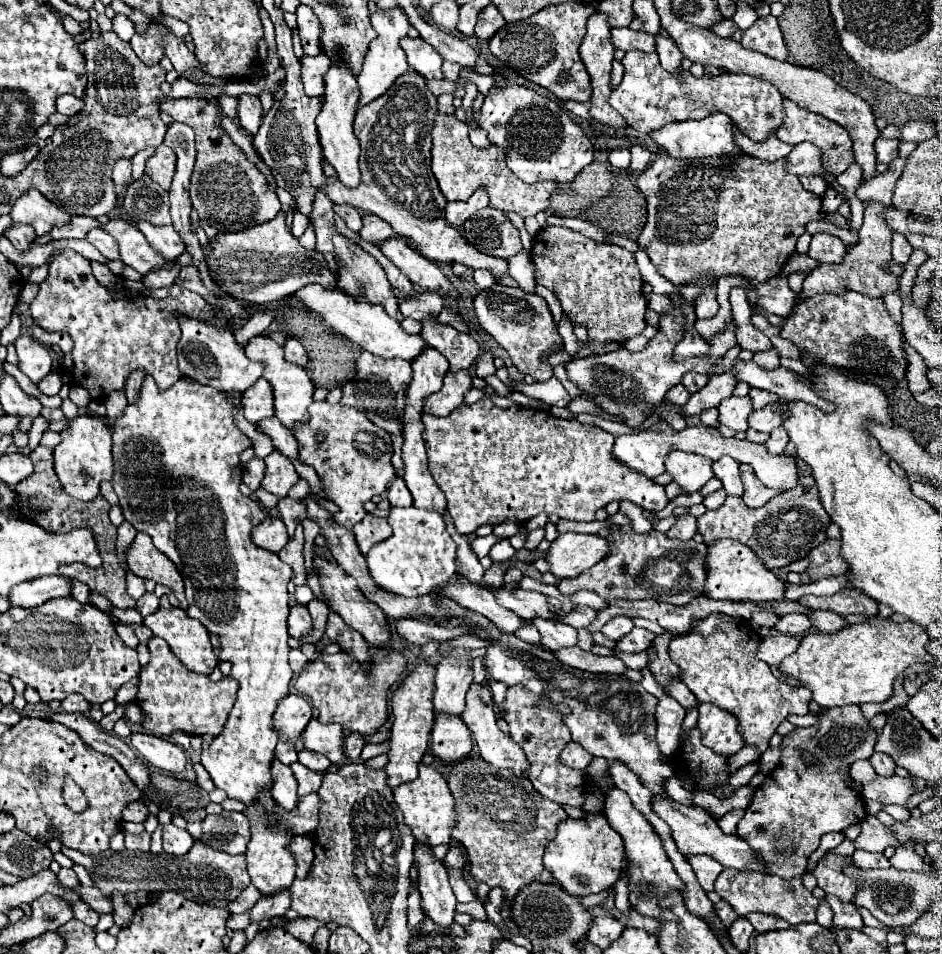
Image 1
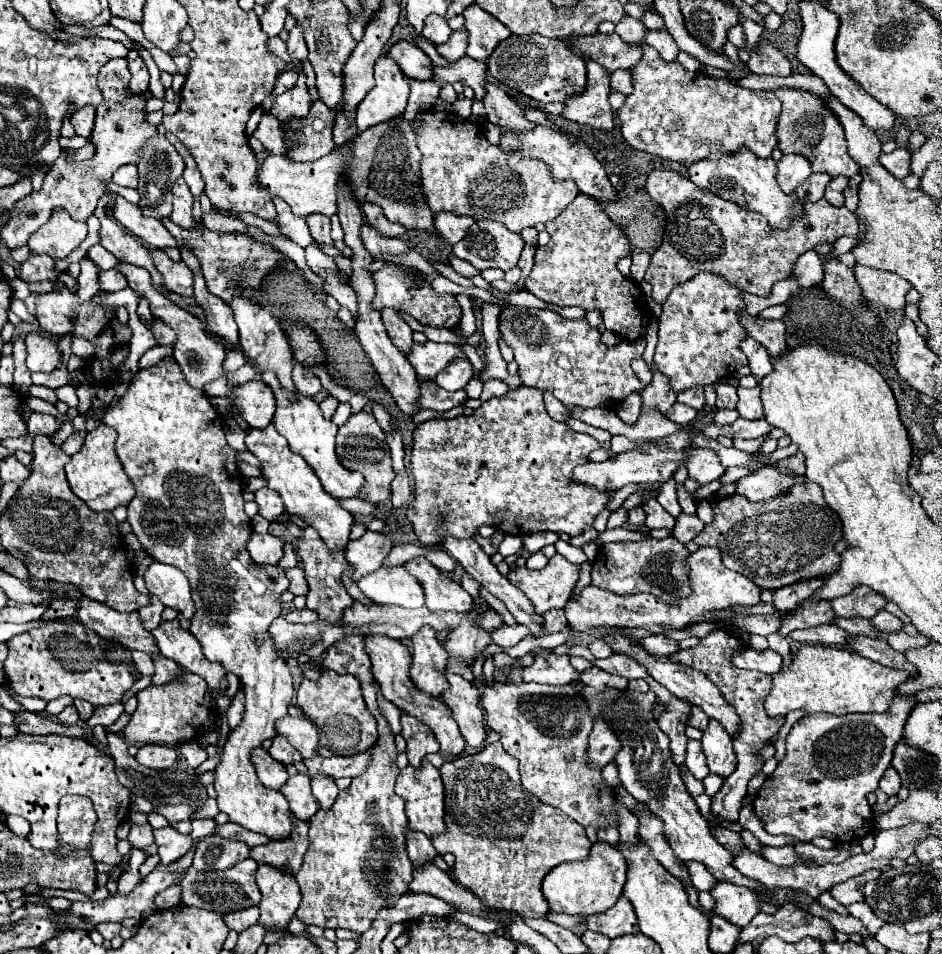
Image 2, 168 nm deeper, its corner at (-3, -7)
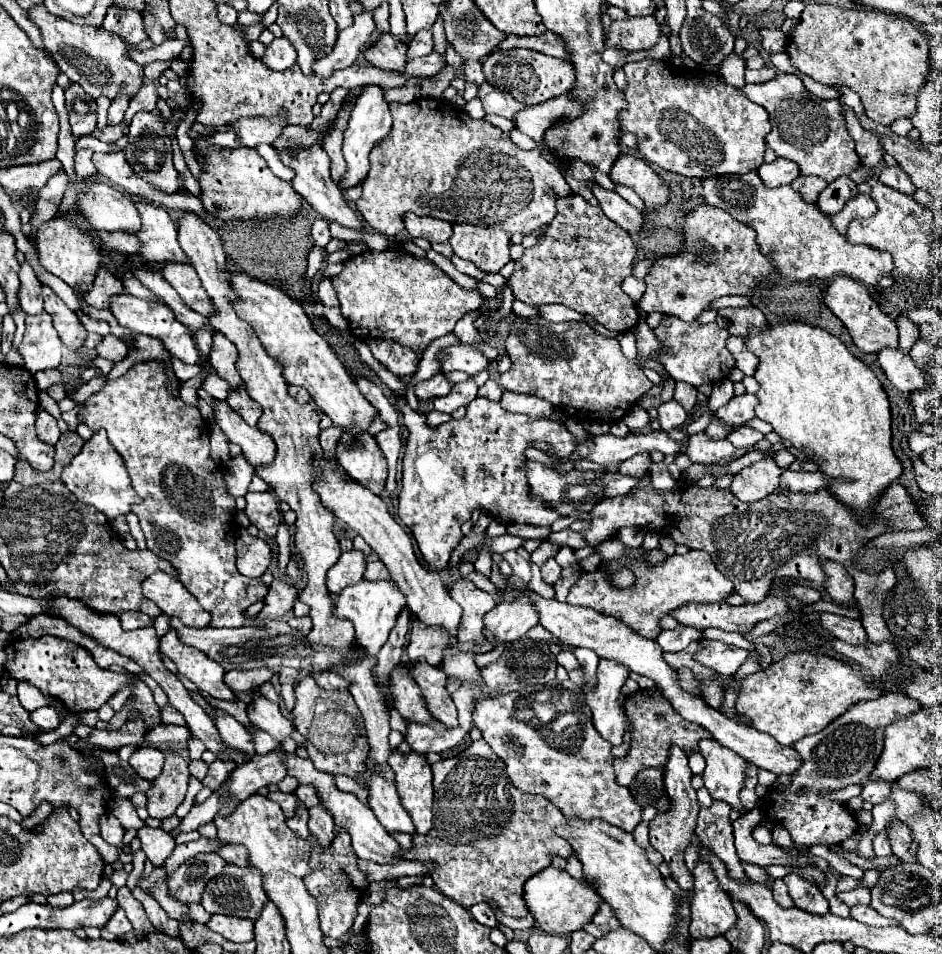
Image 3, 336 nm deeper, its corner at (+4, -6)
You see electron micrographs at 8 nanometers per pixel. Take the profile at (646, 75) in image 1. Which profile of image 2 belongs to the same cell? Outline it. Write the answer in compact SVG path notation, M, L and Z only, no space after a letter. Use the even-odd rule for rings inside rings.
M645 43L638 46L643 51L643 57L635 65L635 73L633 73L635 91L627 97L625 105L619 109L621 133L633 149L645 151L681 165L707 159L713 151L733 153L733 151L739 151L741 147L751 149L759 157L771 157L771 151L777 145L775 131L777 131L779 113L781 113L781 101L773 95L773 91L745 89L729 77L709 77L703 71L689 73L679 65L679 61L665 63L663 59L659 59L653 47L647 47Z

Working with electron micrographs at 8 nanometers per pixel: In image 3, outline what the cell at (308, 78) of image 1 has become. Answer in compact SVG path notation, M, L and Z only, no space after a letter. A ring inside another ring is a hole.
M284 112L266 118L266 116L252 116L252 118L240 118L238 122L232 124L236 128L236 134L240 136L242 144L248 148L254 148L256 144L272 144L278 134L282 134L286 120Z

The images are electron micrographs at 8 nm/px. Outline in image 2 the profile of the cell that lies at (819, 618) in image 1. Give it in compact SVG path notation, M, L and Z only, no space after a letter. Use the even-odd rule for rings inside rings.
M851 635L849 649L857 651L859 655L863 655L871 661L877 661L885 667L905 669L905 671L909 671L909 679L917 677L917 669L913 667L913 663L909 663L903 653L891 649L883 639L871 639L871 637L865 637L865 635Z

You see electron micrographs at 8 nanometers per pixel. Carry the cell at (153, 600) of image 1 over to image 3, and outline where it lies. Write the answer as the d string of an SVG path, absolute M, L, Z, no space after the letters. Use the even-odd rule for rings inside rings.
M124 612L120 616L120 622L122 622L122 628L124 630L136 630L136 628L144 628L144 626L152 626L154 624L154 618L144 614L144 612Z

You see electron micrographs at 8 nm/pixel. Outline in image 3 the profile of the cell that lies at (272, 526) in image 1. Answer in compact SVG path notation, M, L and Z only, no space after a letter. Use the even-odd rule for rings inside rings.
M242 530L236 536L236 556L238 556L236 560L238 570L250 578L262 576L272 560L270 546L262 538L250 536L248 530Z

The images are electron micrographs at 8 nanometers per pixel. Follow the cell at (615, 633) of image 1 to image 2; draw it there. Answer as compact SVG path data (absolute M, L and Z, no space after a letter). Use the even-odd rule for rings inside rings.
M599 639L589 645L589 651L591 651L597 659L603 659L603 657L611 657L611 655L613 655L613 651L609 649L609 645L607 645L605 641L599 641Z

